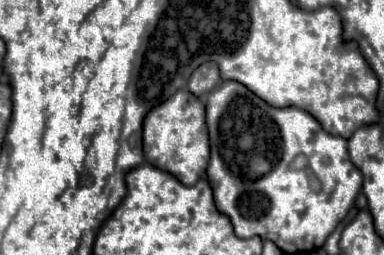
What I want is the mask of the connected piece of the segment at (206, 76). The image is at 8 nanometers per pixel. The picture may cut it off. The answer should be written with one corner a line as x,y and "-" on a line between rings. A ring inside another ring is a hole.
202,63
190,77
188,81
188,91
192,91
192,95
202,97
206,93
210,93
216,85
220,83
220,71
216,67
216,63

